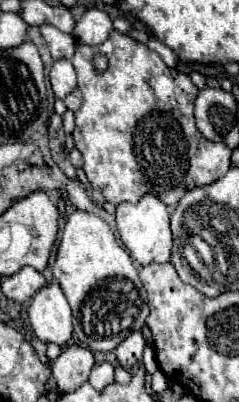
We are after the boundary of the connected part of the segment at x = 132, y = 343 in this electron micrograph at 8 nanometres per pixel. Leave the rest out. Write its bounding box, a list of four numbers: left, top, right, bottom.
[114,332,146,370]

